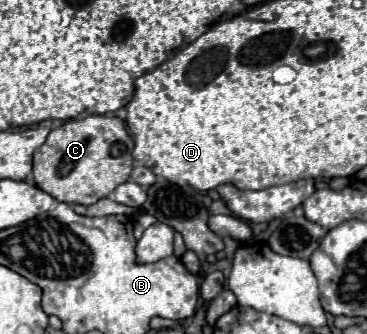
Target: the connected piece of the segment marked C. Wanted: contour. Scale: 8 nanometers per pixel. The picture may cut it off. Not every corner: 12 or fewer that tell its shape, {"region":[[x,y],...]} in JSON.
{"region":[[116,115],[70,119],[34,153],[34,183],[92,205],[130,179]]}

